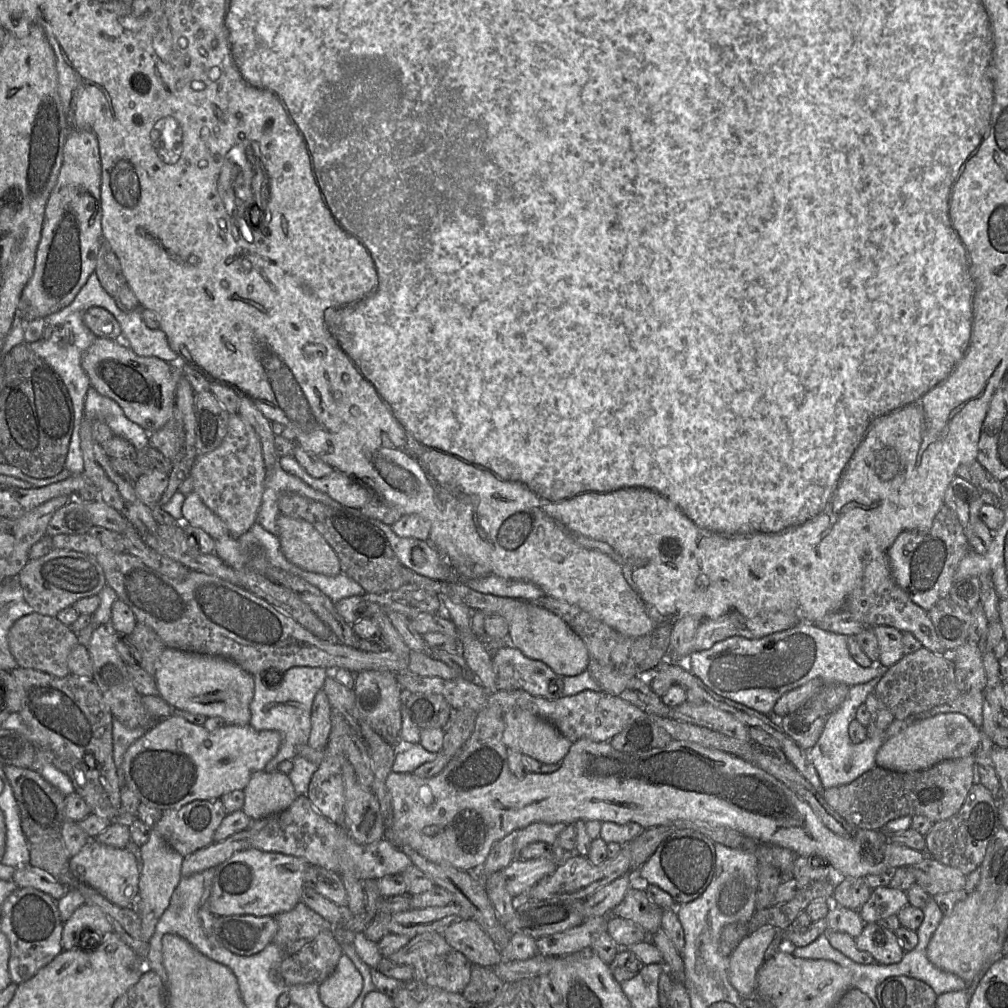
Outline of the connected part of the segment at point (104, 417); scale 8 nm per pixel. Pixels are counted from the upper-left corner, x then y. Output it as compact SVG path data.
M92 387L84 400L83 419L105 423L113 435L132 443L137 453L149 445L149 433L127 418L117 402L99 394Z

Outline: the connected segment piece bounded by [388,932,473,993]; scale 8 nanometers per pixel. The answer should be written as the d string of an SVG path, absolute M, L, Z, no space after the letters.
M425 932L417 935L404 947L391 954L388 960L411 966L414 980L451 993L461 993L471 977L472 963L459 951L452 948L442 932Z

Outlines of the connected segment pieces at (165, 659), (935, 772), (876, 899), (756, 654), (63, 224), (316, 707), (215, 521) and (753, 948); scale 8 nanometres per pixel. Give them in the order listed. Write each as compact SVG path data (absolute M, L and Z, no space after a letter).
M166 648L160 655L154 679L160 696L174 710L219 717L226 724L250 725L254 676L221 656Z
M971 754L912 772L898 772L876 765L849 784L824 789L822 795L827 804L850 825L861 829L882 830L890 820L918 815L935 824L961 809L973 785L975 763L975 755Z
M878 887L872 890L870 898L858 912L865 924L877 923L891 915L897 915L908 904L907 892L889 887Z
M800 622L786 630L774 632L765 636L762 636L760 638L746 638L743 636L735 635L731 636L729 638L726 638L722 641L716 642L711 648L707 650L702 651L696 651L689 654L687 659L685 660L685 664L688 667L688 669L697 676L707 687L709 687L711 690L713 690L715 693L729 698L735 702L741 703L743 705L746 705L749 708L752 708L756 710L757 712L760 712L765 715L769 715L773 712L773 708L777 702L777 700L785 693L787 693L790 690L796 689L809 681L819 678L823 681L824 684L836 684L836 683L843 683L848 686L854 686L857 684L864 684L866 682L871 681L872 679L883 676L889 667L884 667L880 664L879 661L873 662L872 665L868 668L861 667L858 665L853 658L851 657L849 650L848 650L848 644L847 644L848 636L843 634L837 634L830 631L825 631L818 626L816 626L814 623L810 622Z
M70 129L63 163L46 204L35 265L18 303L18 319L25 323L45 318L69 305L95 272L103 241L101 228L101 162L96 135Z
M320 689L314 699L311 714L311 732L308 744L313 749L325 749L331 733L331 706L326 693Z
M195 492L185 496L182 515L184 527L191 525L201 528L214 540L231 536L223 521L202 502Z
M764 925L745 936L729 956L729 981L742 997L755 997L757 972L765 961L767 949L779 932L773 926Z

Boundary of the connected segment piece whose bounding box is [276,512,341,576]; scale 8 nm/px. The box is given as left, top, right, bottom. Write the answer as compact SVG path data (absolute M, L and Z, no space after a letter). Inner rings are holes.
M281 512L276 523L281 550L289 562L303 570L327 576L341 573L338 556L310 523Z

